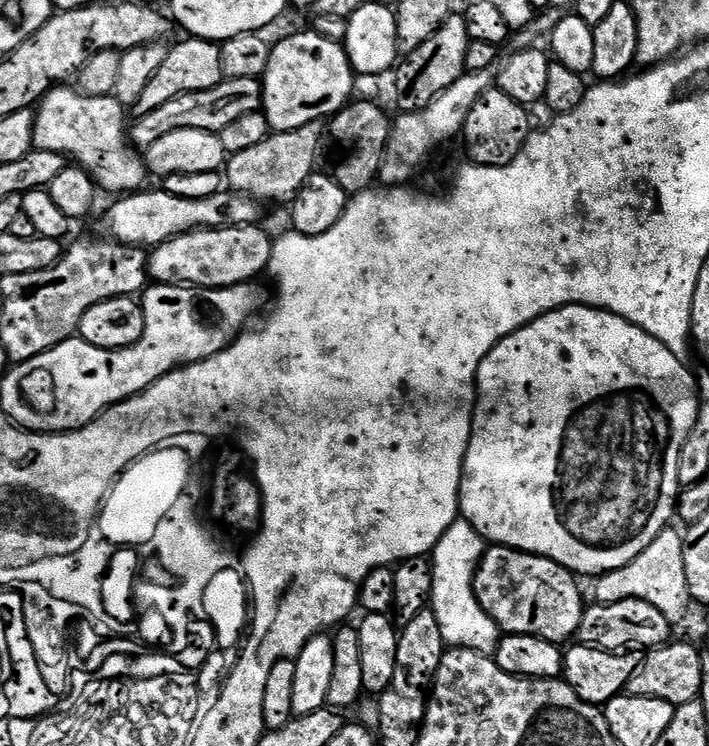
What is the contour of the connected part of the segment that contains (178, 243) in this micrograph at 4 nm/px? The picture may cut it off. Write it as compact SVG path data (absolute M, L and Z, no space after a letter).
M254 224L237 228L197 228L194 232L170 238L166 243L151 249L148 275L158 284L186 284L198 288L229 288L255 281L268 272L268 263L272 257L273 237L267 236L262 229Z

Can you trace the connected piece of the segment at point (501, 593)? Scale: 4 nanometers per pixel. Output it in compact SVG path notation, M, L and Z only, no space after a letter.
M492 546L481 558L476 572L474 588L477 600L489 616L500 625L505 633L518 636L537 636L558 645L564 640L571 641L584 617L586 601L580 593L581 581L568 569L545 556L535 556L529 552L520 552L516 548Z

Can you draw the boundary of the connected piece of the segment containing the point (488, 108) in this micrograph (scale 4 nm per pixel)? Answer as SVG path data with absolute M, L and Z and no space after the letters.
M493 86L482 98L478 98L478 102L474 102L474 110L470 110L470 118L466 118L462 141L464 140L464 148L468 151L467 159L482 166L506 166L514 162L534 131L528 112L525 105L514 102L510 94Z

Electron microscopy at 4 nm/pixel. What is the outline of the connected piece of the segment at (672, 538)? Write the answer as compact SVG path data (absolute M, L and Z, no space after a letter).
M672 526L663 528L658 538L654 538L654 542L650 542L650 546L646 546L646 550L642 550L642 554L634 558L634 562L626 562L626 566L613 572L606 572L599 577L595 581L595 603L613 604L638 598L642 602L650 602L652 606L658 606L658 610L666 614L670 623L674 626L679 625L679 620L688 612L690 597L686 586L684 537L679 531L676 533L674 529L675 527Z

